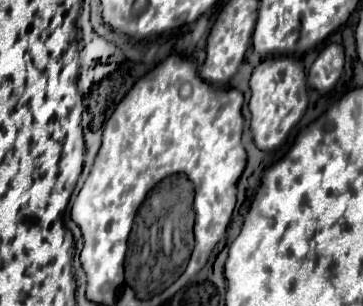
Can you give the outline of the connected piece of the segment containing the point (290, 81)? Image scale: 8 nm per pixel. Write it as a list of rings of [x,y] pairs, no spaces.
[[[271,57],[255,67],[251,77],[251,131],[261,151],[277,149],[307,109],[307,83],[301,63],[293,57]]]

